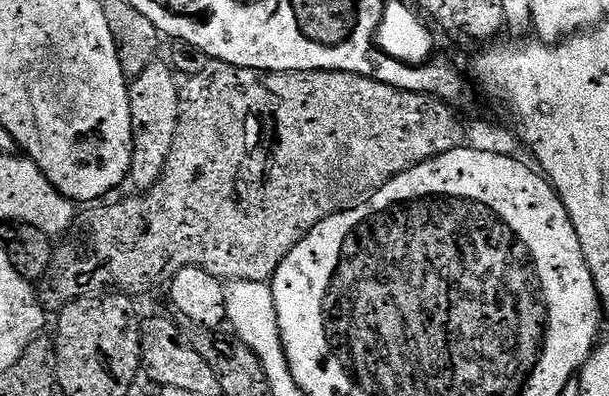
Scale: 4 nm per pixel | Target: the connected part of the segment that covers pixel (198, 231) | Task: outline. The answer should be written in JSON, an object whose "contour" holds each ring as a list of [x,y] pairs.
{"contour":[[[212,60],[200,76],[185,79],[178,100],[180,112],[176,124],[176,136],[172,140],[172,152],[168,156],[168,164],[164,168],[162,178],[154,187],[145,192],[135,193],[135,198],[126,198],[123,202],[114,202],[111,206],[94,204],[75,217],[64,237],[57,243],[52,264],[48,272],[36,286],[38,301],[50,312],[61,311],[62,307],[81,298],[101,295],[113,288],[127,296],[142,294],[145,290],[154,290],[157,286],[165,287],[184,268],[204,268],[212,276],[232,281],[260,281],[269,283],[280,264],[328,216],[350,210],[354,206],[364,204],[388,180],[400,176],[400,172],[408,172],[408,168],[419,166],[430,158],[440,156],[444,152],[452,152],[465,140],[464,122],[453,114],[451,107],[439,98],[433,98],[420,92],[404,92],[400,88],[392,88],[388,84],[380,84],[368,76],[349,74],[343,70],[309,70],[308,72],[276,72],[249,70],[233,66],[227,62]]]}

